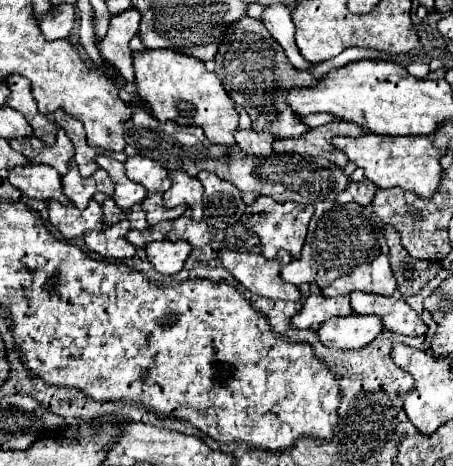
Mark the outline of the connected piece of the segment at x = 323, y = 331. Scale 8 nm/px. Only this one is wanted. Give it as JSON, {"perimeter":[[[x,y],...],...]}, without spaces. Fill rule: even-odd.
{"perimeter":[[[350,314],[344,318],[328,320],[326,324],[320,326],[318,334],[322,344],[326,344],[328,348],[352,350],[372,344],[382,334],[382,330],[384,330],[382,318]]]}

